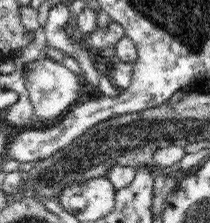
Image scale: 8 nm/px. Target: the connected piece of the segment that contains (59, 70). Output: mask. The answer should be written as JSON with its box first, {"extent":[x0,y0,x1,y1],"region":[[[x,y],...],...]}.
{"extent":[24,58,87,122],"region":[[[40,58],[26,65],[24,70],[26,79],[25,87],[28,90],[29,100],[33,104],[33,112],[40,122],[52,122],[60,119],[64,112],[74,103],[84,100],[87,86],[81,77],[74,75],[64,65],[60,65],[52,59]]]}

